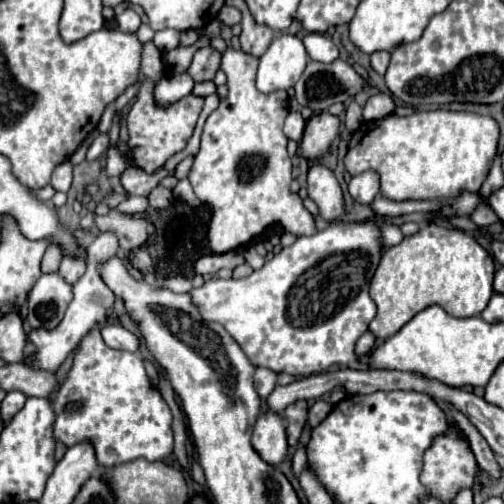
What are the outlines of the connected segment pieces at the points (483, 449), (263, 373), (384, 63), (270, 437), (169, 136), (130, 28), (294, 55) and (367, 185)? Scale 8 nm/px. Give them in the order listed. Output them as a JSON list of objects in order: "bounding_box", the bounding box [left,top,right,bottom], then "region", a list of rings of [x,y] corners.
[{"bounding_box":[443,402,501,478],"region":[[[443,402],[443,404],[445,404],[445,410],[451,412],[453,420],[467,432],[469,442],[471,442],[471,448],[473,448],[473,452],[475,452],[475,458],[477,458],[481,470],[487,472],[487,474],[493,476],[493,478],[499,478],[499,476],[501,476],[501,466],[497,464],[493,450],[489,448],[489,444],[485,442],[485,438],[479,434],[479,430],[477,430],[453,404],[449,404],[449,402]]]},{"bounding_box":[255,368,277,398],"region":[[[257,368],[255,370],[255,390],[261,398],[267,398],[273,388],[275,388],[275,380],[277,380],[277,374],[269,368]]]},{"bounding_box":[371,52,391,74],"region":[[[373,52],[371,54],[371,66],[379,74],[385,74],[385,70],[389,66],[389,60],[391,60],[391,54],[389,52]]]},{"bounding_box":[251,412,287,464],"region":[[[273,412],[261,414],[255,422],[251,444],[261,454],[263,460],[267,460],[269,464],[281,464],[281,460],[287,454],[287,436],[283,418]]]},{"bounding_box":[127,94,205,174],"region":[[[189,94],[189,98],[181,98],[173,104],[159,106],[155,98],[137,98],[127,114],[127,128],[129,128],[129,152],[133,158],[133,164],[147,174],[155,174],[167,158],[171,158],[175,152],[181,152],[187,146],[187,140],[193,134],[193,128],[197,124],[197,118],[201,114],[201,108],[205,104],[205,98]]]},{"bounding_box":[117,8,141,32],"region":[[[127,8],[123,14],[117,16],[117,24],[123,32],[137,32],[139,24],[141,24],[141,18],[137,12],[133,12],[131,8]]]},{"bounding_box":[257,34,309,92],"region":[[[279,34],[267,52],[259,58],[257,72],[257,88],[261,92],[289,90],[295,86],[301,70],[305,70],[309,56],[305,54],[305,46],[297,36]]]},{"bounding_box":[349,170,381,204],"region":[[[365,170],[365,174],[357,174],[349,182],[349,194],[359,204],[371,204],[379,192],[381,192],[381,182],[375,170]]]}]

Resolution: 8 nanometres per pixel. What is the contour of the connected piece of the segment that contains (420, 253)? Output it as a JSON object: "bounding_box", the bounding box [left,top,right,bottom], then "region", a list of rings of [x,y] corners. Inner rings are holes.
{"bounding_box":[369,222,493,338],"region":[[[429,222],[417,234],[403,238],[401,244],[383,252],[369,288],[377,304],[377,316],[369,324],[369,332],[375,338],[391,338],[417,312],[433,304],[455,318],[477,316],[493,294],[493,274],[493,258],[473,236]]]}

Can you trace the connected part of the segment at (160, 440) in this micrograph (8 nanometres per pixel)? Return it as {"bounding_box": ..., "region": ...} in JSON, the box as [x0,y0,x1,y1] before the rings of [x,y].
{"bounding_box":[53,328,173,468],"region":[[[93,328],[81,338],[73,366],[53,398],[57,442],[71,448],[81,442],[93,444],[97,464],[113,468],[137,458],[167,460],[173,454],[171,412],[161,394],[151,386],[143,358],[127,350],[105,346],[101,330]]]}

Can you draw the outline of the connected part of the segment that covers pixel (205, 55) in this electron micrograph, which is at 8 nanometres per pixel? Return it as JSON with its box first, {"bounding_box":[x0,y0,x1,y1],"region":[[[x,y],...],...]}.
{"bounding_box":[189,46,221,82],"region":[[[211,46],[207,48],[199,48],[193,56],[193,62],[189,66],[189,74],[195,82],[203,82],[203,80],[213,80],[217,68],[221,64],[221,54],[217,50],[213,50]]]}

